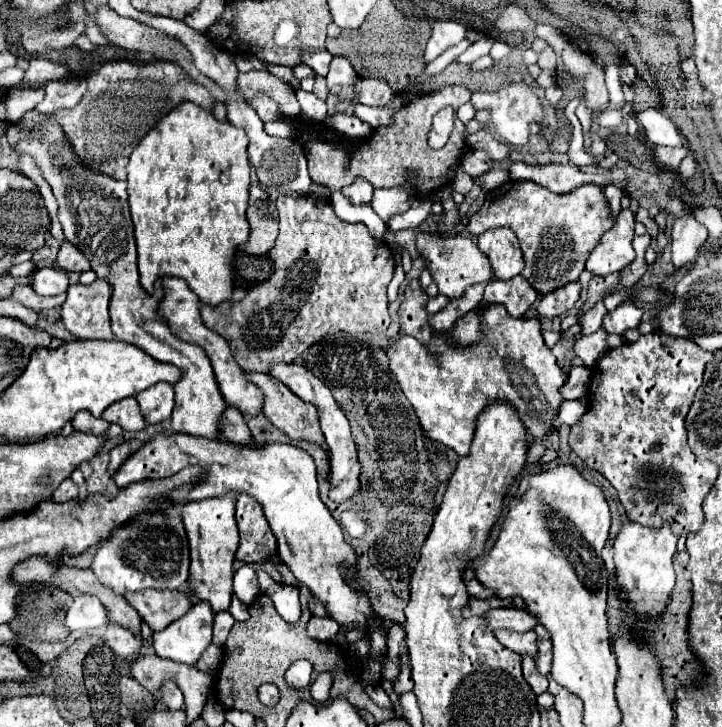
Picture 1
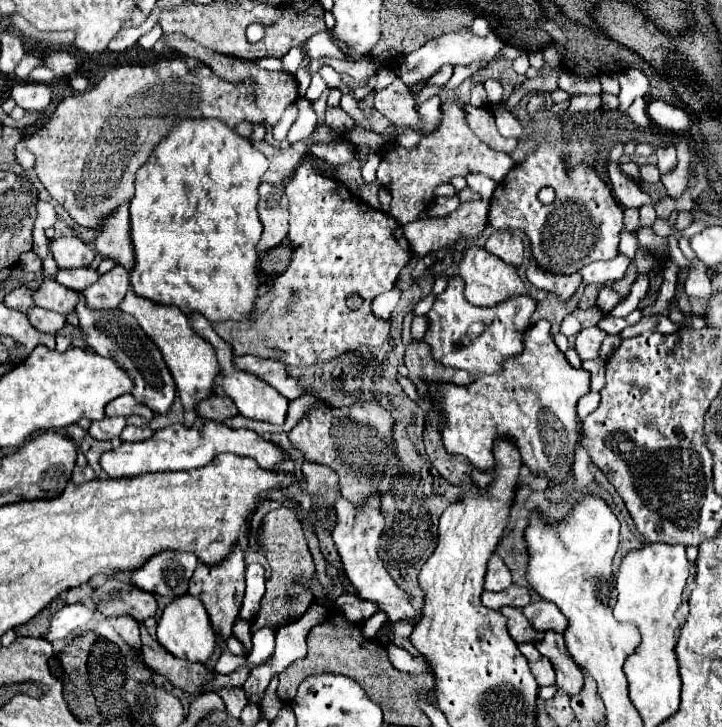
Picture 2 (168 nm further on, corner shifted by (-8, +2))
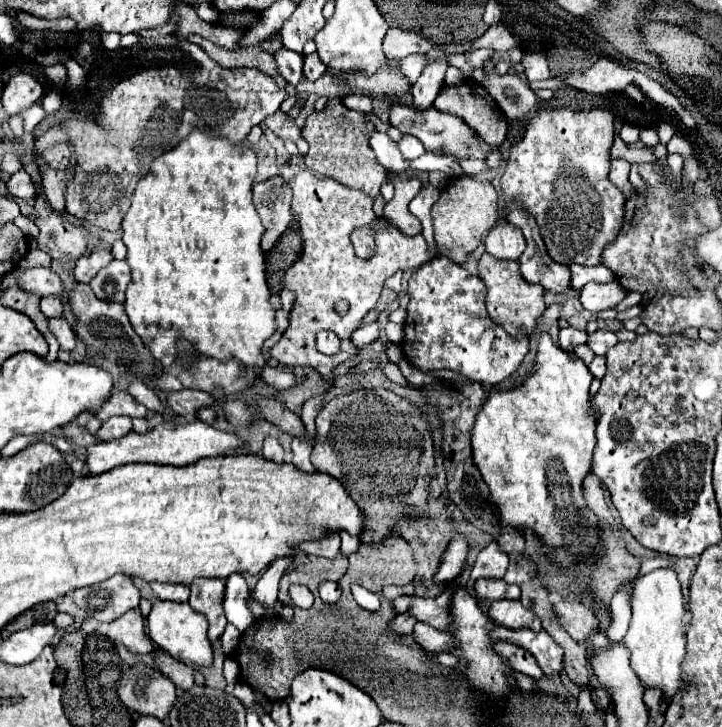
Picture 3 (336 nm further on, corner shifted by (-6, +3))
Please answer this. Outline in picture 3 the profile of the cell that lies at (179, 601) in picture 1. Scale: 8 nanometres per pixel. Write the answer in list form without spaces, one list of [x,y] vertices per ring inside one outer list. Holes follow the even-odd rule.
[[[114,575],[108,581],[76,589],[72,601],[90,617],[110,623],[140,603],[140,591],[126,575]]]

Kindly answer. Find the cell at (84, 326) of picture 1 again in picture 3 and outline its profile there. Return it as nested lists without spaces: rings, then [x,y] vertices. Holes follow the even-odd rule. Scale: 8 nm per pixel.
[[[114,259],[110,265],[98,271],[98,275],[90,281],[90,287],[98,299],[122,303],[130,279],[130,265],[126,265],[126,261]]]

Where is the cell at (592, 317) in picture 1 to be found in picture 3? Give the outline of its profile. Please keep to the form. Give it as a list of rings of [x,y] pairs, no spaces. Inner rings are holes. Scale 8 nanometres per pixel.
[[[598,329],[596,333],[588,335],[588,347],[596,353],[596,355],[604,355],[610,347],[614,347],[618,343],[618,337],[612,331],[606,329]]]

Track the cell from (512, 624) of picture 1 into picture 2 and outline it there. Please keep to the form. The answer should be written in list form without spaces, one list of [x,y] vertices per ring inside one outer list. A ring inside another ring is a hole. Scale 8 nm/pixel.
[[[532,602],[530,606],[522,608],[522,614],[532,622],[536,630],[542,630],[542,632],[546,630],[564,632],[564,628],[568,626],[568,620],[552,602]]]

